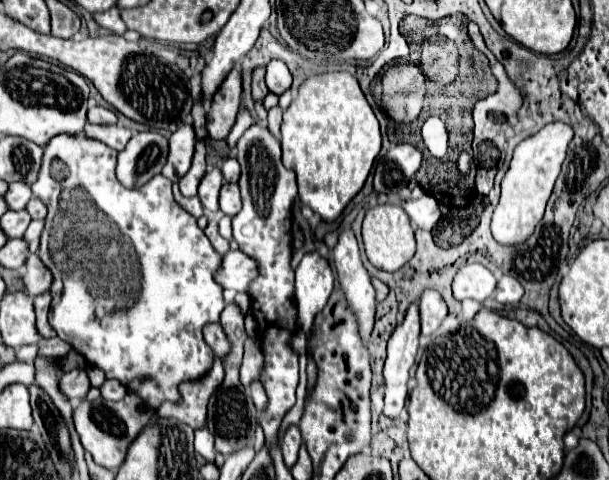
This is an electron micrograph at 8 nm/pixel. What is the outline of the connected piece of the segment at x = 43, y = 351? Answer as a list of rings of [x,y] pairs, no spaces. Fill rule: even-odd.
[[[58,337],[54,339],[44,339],[40,343],[40,353],[38,355],[46,355],[46,357],[60,357],[60,355],[68,355],[70,353],[70,345]]]

